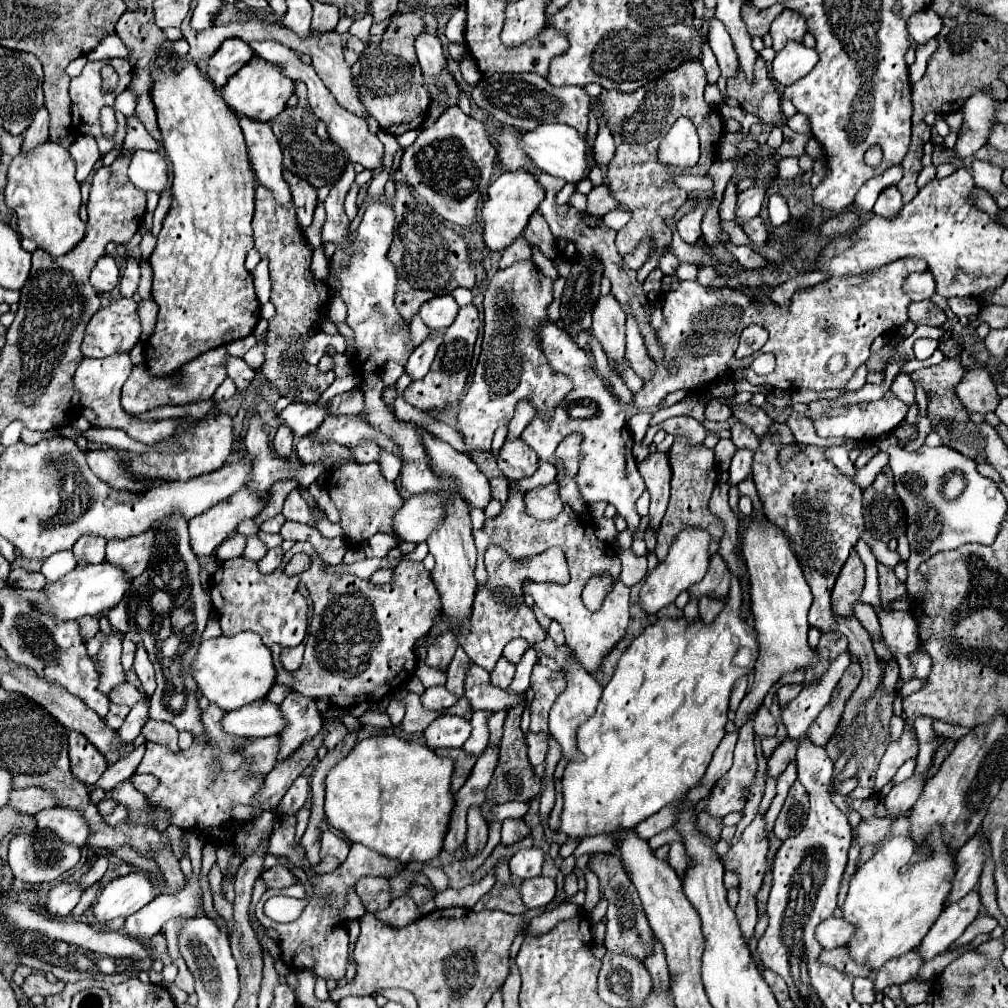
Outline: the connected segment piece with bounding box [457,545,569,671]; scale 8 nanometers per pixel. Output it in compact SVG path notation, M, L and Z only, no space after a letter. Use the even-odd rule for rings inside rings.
M491 545L487 549L487 573L489 573L487 585L477 587L473 617L471 617L471 633L469 637L457 637L457 641L475 665L493 671L497 659L501 657L503 647L511 639L523 637L529 645L535 645L545 639L545 631L537 623L533 611L523 601L523 591L521 591L523 581L529 577L569 577L569 573L567 573L565 555L559 547L553 547L537 557L535 555L525 557L521 561L521 559L513 559L499 545Z

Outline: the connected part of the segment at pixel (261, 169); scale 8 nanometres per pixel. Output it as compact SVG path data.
M241 115L241 129L249 147L249 161L257 181L267 189L273 189L279 205L289 203L291 193L289 185L283 181L281 147L275 133L271 131L271 125L257 123L257 119L245 119L245 115Z

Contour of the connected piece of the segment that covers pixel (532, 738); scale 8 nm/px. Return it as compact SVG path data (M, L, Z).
M527 733L527 747L529 747L529 761L539 777L543 777L545 757L549 751L549 735L547 733Z

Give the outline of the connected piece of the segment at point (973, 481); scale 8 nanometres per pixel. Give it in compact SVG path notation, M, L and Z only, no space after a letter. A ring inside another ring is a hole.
M893 431L881 435L875 445L879 447L879 451L885 451L889 455L889 467L895 475L895 491L907 509L907 539L911 545L911 557L905 561L909 573L905 585L907 593L913 599L919 599L919 595L927 587L925 577L919 573L919 565L939 551L951 551L965 543L993 543L997 531L1001 531L1007 503L997 483L983 475L977 475L975 461L961 455L959 451L953 451L945 445L923 445L917 451L907 451L905 447L899 447ZM955 473L963 473L965 487L963 493L959 493L957 497L947 497L945 485L953 479Z

